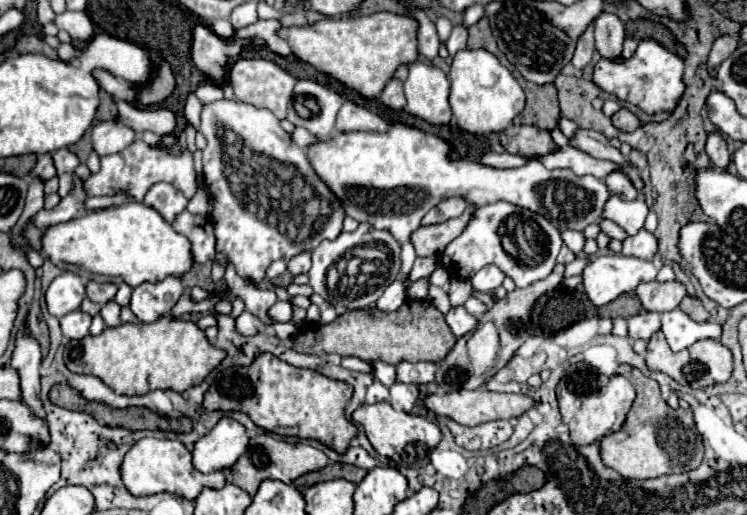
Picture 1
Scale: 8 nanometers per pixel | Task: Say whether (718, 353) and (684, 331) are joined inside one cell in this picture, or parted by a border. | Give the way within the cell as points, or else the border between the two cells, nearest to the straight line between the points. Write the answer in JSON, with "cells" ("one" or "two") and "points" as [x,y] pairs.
{"cells":"two","points":[[662,330],[665,339],[668,341],[670,348],[674,352],[681,352],[686,348],[691,348],[696,342],[699,342],[700,340],[719,339]]}

